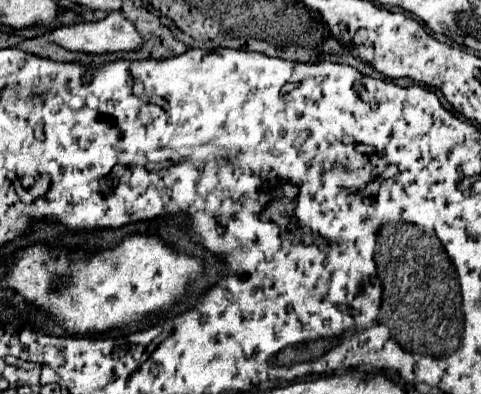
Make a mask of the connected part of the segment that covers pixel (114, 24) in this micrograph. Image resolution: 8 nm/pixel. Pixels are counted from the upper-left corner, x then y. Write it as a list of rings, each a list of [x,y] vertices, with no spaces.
[[[110,12],[100,22],[82,22],[74,26],[62,26],[50,34],[50,38],[70,52],[86,54],[110,54],[130,52],[142,48],[142,36],[134,24],[122,16],[122,12]]]

